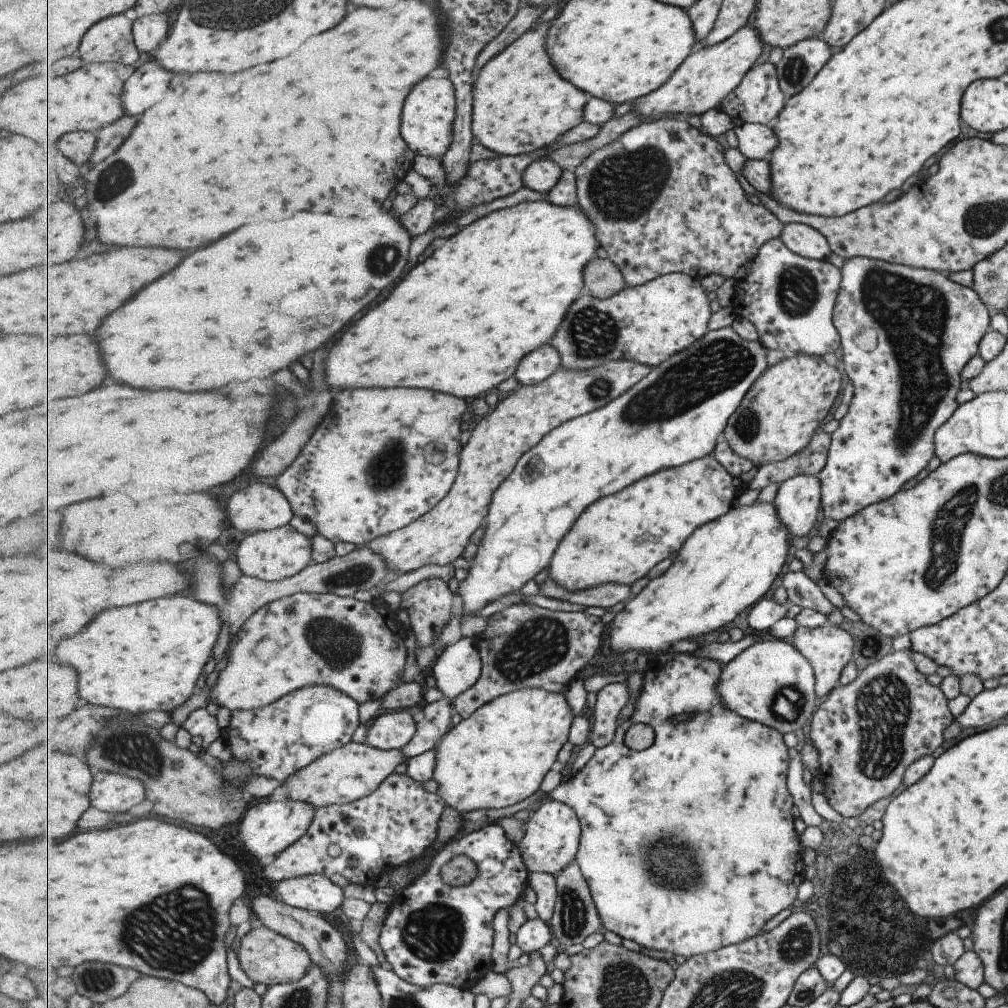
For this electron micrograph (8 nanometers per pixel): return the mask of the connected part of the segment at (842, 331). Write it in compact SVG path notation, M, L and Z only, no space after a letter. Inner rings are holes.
M853 256L853 258L845 260L840 268L840 274L839 296L836 297L835 308L832 309L832 323L837 334L841 337L841 350L843 350L841 361L843 362L843 370L851 381L851 386L853 386L853 396L848 403L847 412L838 420L839 426L830 434L826 463L816 474L821 482L822 518L828 518L839 523L863 509L864 506L892 497L901 490L901 486L907 480L911 480L927 466L933 456L933 434L957 408L955 394L964 387L960 380L960 372L965 363L978 352L980 338L988 331L991 316L991 313L981 304L981 300L977 298L977 294L973 292L972 288L952 282L944 272L938 273L929 269L911 268L883 260Z

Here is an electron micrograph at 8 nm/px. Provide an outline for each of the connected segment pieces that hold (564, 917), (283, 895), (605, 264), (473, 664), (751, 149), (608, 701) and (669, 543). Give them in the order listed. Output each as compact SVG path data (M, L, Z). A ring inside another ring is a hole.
M577 862L571 863L562 873L555 876L558 887L556 910L549 924L552 927L554 939L563 948L569 948L573 944L581 944L587 936L593 932L603 932L603 922L599 916L597 905L593 898L589 883Z
M325 875L290 878L278 883L276 895L291 906L321 915L335 912L343 900L344 888L333 884Z
M609 258L593 260L585 269L584 280L586 291L599 300L611 298L629 286L621 268Z
M461 637L438 656L432 674L444 697L455 700L481 678L482 668L474 637Z
M737 123L734 133L738 138L738 148L748 159L767 161L779 146L774 128L761 123Z
M626 682L607 684L597 694L589 742L597 750L609 746L621 723L621 711L628 705L630 688Z
M713 455L643 478L629 490L589 506L585 518L561 541L549 575L569 592L601 584L631 586L659 562L677 554L697 528L725 516L734 507L735 496L733 476Z

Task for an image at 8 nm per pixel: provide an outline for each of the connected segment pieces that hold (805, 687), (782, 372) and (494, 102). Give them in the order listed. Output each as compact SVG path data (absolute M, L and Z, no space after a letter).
M765 640L752 644L735 660L724 665L717 690L729 710L747 720L777 728L783 734L803 728L815 710L813 670L805 660L805 654L801 654L801 650L788 640Z
M789 355L783 362L771 365L753 384L722 438L736 454L755 465L787 460L805 450L813 432L829 414L839 392L839 380L839 372L820 356Z
M553 20L541 22L531 28L508 46L501 54L489 61L489 64L476 74L473 103L472 130L476 142L499 155L522 155L553 146L584 121L585 107L590 95L577 88L573 82L563 78L547 54L547 36Z

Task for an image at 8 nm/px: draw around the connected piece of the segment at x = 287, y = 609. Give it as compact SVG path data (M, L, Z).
M297 593L293 596L287 596L287 598L281 598L276 600L272 604L266 607L259 608L255 614L243 626L243 630L239 634L235 634L233 638L233 644L229 648L228 661L224 669L217 674L217 676L211 676L210 680L202 686L208 686L210 688L210 698L213 702L217 702L218 706L228 708L231 712L233 710L255 710L260 709L273 702L277 702L280 698L283 698L286 694L289 694L295 690L299 690L313 685L327 685L348 694L356 700L358 703L369 702L374 700L382 700L387 693L395 691L399 688L399 685L403 683L403 672L407 669L407 646L405 646L406 628L397 620L397 612L391 609L382 600L371 601L359 601L353 596L341 597L337 594L309 594L309 593Z

